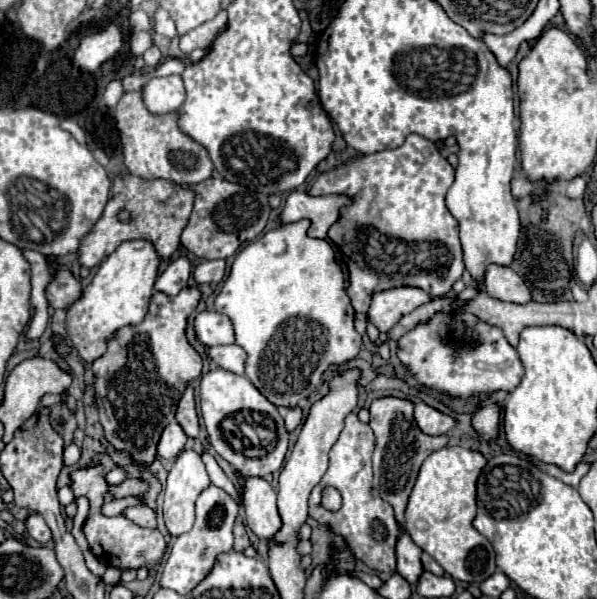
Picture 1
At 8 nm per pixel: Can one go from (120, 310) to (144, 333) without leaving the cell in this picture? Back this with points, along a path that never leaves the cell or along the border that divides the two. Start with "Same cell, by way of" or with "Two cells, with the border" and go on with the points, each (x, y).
Two cells, with the border (93, 364), (94, 361), (97, 361), (106, 354), (108, 343), (116, 336), (120, 329), (139, 325), (144, 320), (154, 291)

